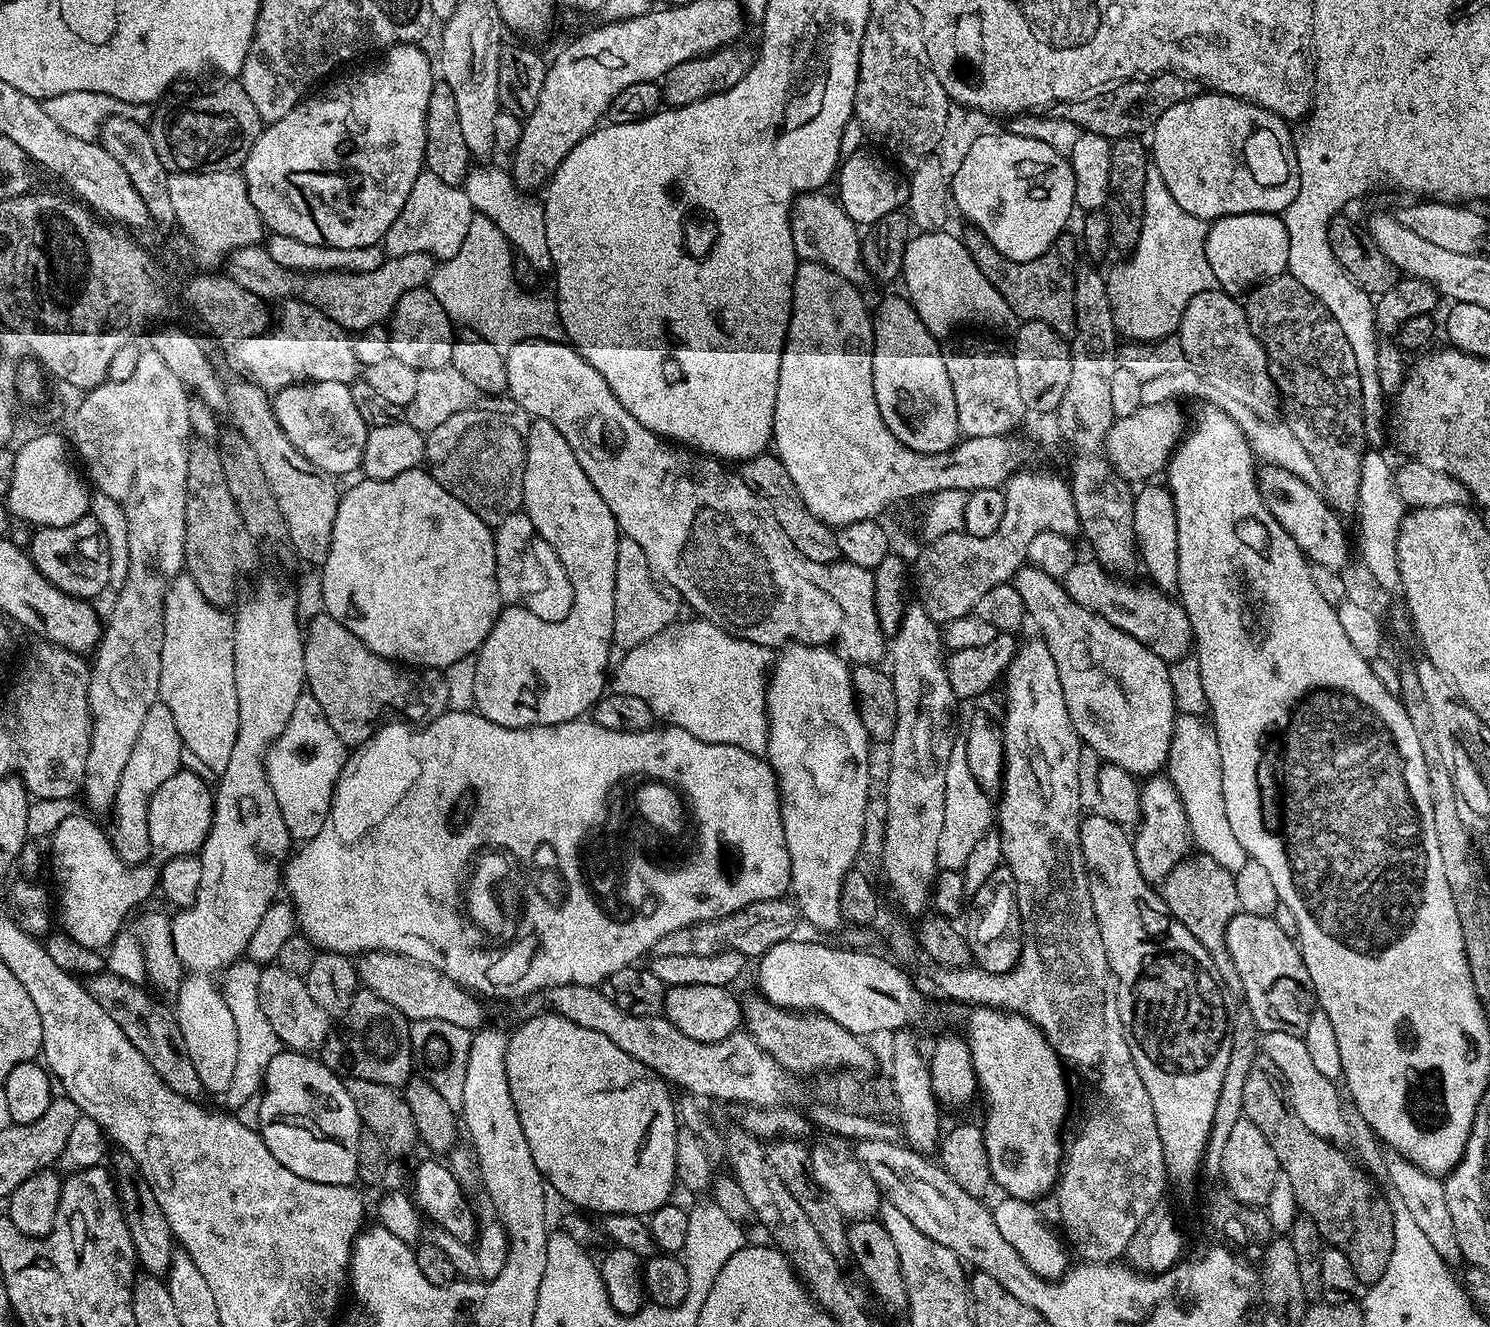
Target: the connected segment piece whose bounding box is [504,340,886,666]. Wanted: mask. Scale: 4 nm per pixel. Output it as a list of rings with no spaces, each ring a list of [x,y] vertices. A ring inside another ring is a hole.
[[[519,340],[517,344],[513,344],[507,349],[504,361],[506,362],[506,378],[508,379],[507,395],[518,406],[522,406],[522,410],[526,410],[529,417],[550,422],[550,426],[554,426],[554,430],[558,430],[558,434],[562,434],[562,438],[566,438],[570,450],[574,450],[574,458],[578,458],[578,466],[582,466],[582,470],[586,470],[586,478],[590,478],[594,490],[598,490],[598,494],[602,494],[602,502],[606,502],[610,514],[614,514],[617,528],[620,529],[623,535],[634,538],[634,542],[638,542],[638,546],[642,546],[642,550],[646,553],[646,562],[650,562],[653,572],[661,580],[666,581],[670,586],[674,586],[674,590],[678,590],[681,601],[687,607],[689,604],[696,611],[693,613],[699,619],[710,621],[714,626],[726,630],[726,634],[737,636],[746,642],[758,642],[762,646],[773,650],[779,649],[789,642],[822,644],[825,646],[836,645],[840,654],[853,665],[871,664],[876,666],[881,663],[880,659],[883,656],[885,659],[886,635],[880,629],[878,614],[875,612],[873,569],[854,566],[847,562],[823,564],[822,562],[810,562],[810,558],[802,558],[802,562],[798,564],[802,576],[814,580],[816,584],[788,584],[786,578],[780,578],[780,576],[774,578],[770,566],[758,564],[762,560],[758,560],[758,556],[754,556],[754,552],[750,556],[750,546],[752,546],[750,518],[770,518],[772,513],[764,507],[763,502],[756,497],[755,492],[750,490],[750,486],[746,486],[746,482],[742,482],[742,478],[738,474],[732,473],[731,476],[724,469],[727,467],[719,459],[703,454],[697,455],[695,451],[683,446],[673,447],[669,441],[656,436],[650,430],[646,430],[646,426],[642,426],[642,422],[638,422],[638,418],[634,418],[634,414],[630,414],[630,410],[626,410],[626,406],[622,406],[622,402],[618,402],[618,398],[614,394],[614,390],[610,390],[606,378],[602,378],[602,374],[598,374],[598,370],[594,370],[594,366],[590,366],[590,362],[586,362],[586,358],[582,358],[582,354],[567,342],[561,342],[560,340]],[[820,584],[832,584],[834,592],[824,590],[824,586],[820,586]],[[846,608],[848,608],[848,618],[842,616],[842,612]]]

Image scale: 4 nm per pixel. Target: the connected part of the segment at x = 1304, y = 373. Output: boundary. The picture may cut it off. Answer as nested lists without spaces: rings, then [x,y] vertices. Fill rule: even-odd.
[[[1284,273],[1276,279],[1268,280],[1266,283],[1253,287],[1244,300],[1244,309],[1247,314],[1247,324],[1250,326],[1251,333],[1258,338],[1264,353],[1267,356],[1267,369],[1270,370],[1271,380],[1276,386],[1277,393],[1280,398],[1280,412],[1283,423],[1295,438],[1301,443],[1306,454],[1309,454],[1311,462],[1314,463],[1315,470],[1318,471],[1318,484],[1323,492],[1325,500],[1331,505],[1334,512],[1346,516],[1352,512],[1355,513],[1359,509],[1360,488],[1361,488],[1361,466],[1363,464],[1363,454],[1366,450],[1363,430],[1363,402],[1361,396],[1360,377],[1358,376],[1358,365],[1349,341],[1345,337],[1338,322],[1334,320],[1331,312],[1327,310],[1318,300],[1316,295],[1307,290],[1299,280],[1296,280],[1290,273]]]

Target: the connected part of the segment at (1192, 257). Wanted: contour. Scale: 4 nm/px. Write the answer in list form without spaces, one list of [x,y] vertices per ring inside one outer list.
[[[1152,166],[1148,170],[1148,193],[1144,199],[1144,225],[1136,251],[1107,277],[1108,297],[1117,333],[1129,341],[1157,342],[1171,337],[1180,327],[1180,319],[1190,302],[1203,292],[1217,287],[1214,270],[1206,262],[1208,224],[1186,214],[1166,190],[1162,174]]]

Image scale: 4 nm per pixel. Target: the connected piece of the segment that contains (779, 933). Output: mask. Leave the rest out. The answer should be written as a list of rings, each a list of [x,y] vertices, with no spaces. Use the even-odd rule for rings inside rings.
[[[791,899],[763,900],[754,902],[745,908],[739,908],[734,914],[717,920],[707,920],[701,924],[690,924],[658,938],[652,948],[652,956],[717,956],[723,952],[741,952],[746,958],[763,956],[770,946],[783,940],[793,939],[798,921],[795,903]]]

